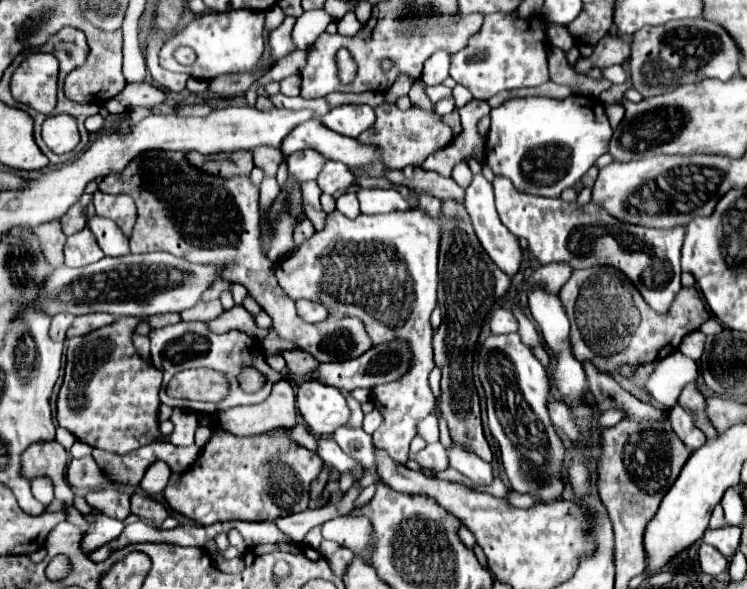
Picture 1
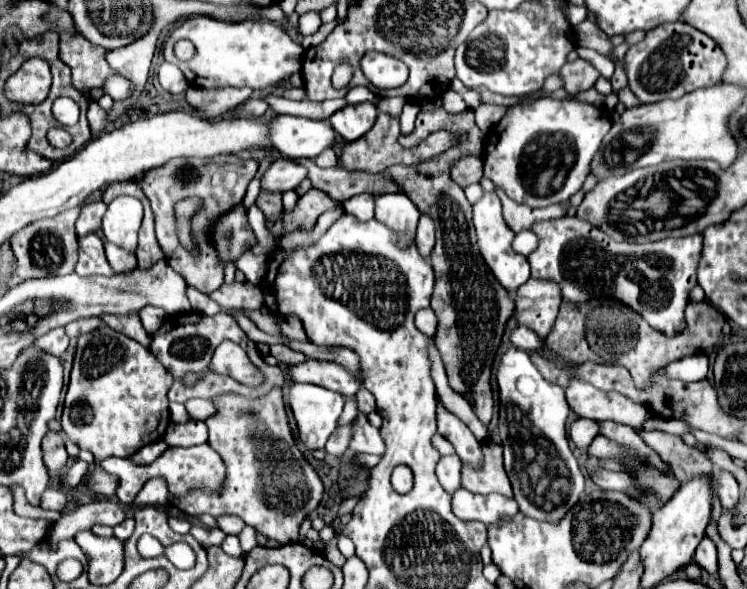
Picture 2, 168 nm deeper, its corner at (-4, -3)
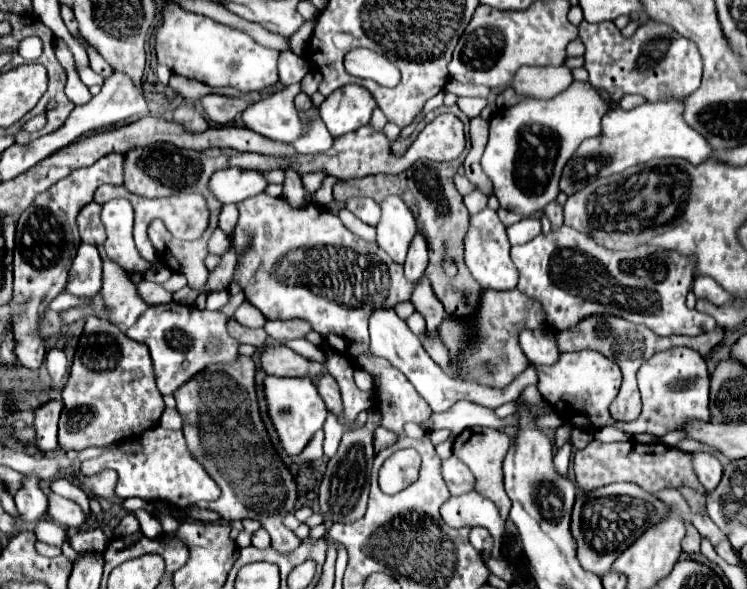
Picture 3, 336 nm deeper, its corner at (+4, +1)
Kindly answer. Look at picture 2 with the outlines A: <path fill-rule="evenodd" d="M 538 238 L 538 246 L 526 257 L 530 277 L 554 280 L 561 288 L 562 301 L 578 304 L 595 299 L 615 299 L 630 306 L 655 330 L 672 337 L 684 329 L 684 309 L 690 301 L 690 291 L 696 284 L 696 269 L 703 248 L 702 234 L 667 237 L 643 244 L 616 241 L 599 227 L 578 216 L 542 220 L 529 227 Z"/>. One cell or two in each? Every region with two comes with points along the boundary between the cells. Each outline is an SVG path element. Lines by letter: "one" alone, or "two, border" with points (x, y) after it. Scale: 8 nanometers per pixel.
A: one

